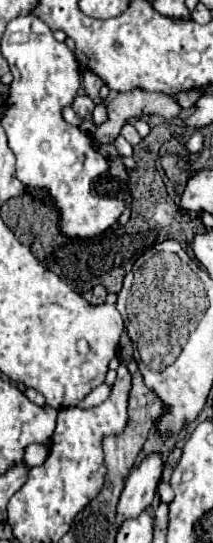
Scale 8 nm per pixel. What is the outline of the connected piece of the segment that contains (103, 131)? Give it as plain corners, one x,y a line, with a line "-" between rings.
131,89
127,93
119,93
115,99
107,103
109,121
97,127
95,139
99,143
111,143
119,135
121,127
131,117
157,113
165,119
173,119
181,113
181,105
173,95
165,93
147,93
145,89

